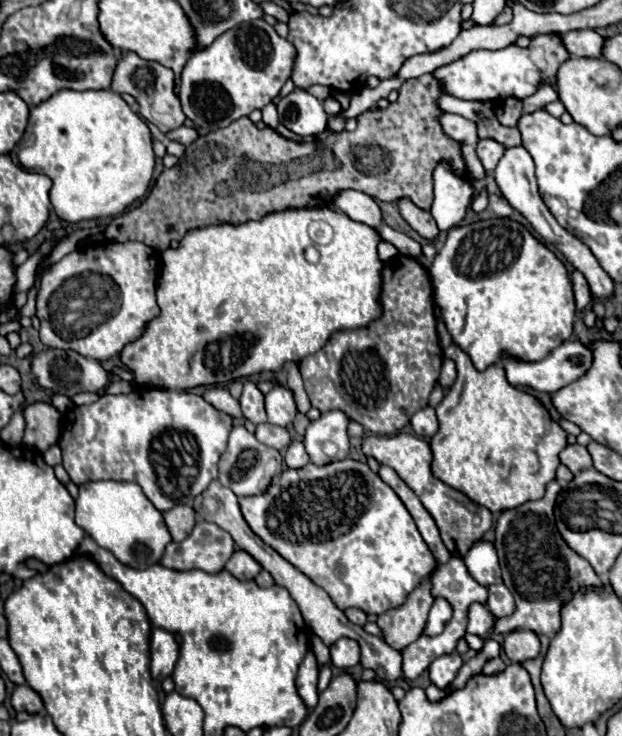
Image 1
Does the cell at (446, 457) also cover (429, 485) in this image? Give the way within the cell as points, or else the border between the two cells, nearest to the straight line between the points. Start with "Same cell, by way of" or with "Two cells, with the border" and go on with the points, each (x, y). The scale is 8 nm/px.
Two cells, with the border (428, 441), (433, 453), (432, 473), (440, 481), (450, 485), (450, 487), (463, 491), (472, 501), (490, 509), (495, 516)

